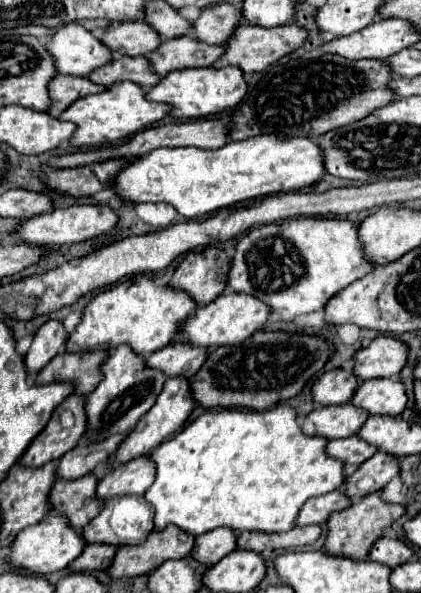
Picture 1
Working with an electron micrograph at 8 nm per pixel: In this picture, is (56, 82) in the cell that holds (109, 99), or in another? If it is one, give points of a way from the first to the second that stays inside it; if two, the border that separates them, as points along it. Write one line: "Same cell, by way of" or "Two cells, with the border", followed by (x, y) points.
Two cells, with the border (58, 118), (76, 100), (84, 96), (99, 94), (106, 88)

